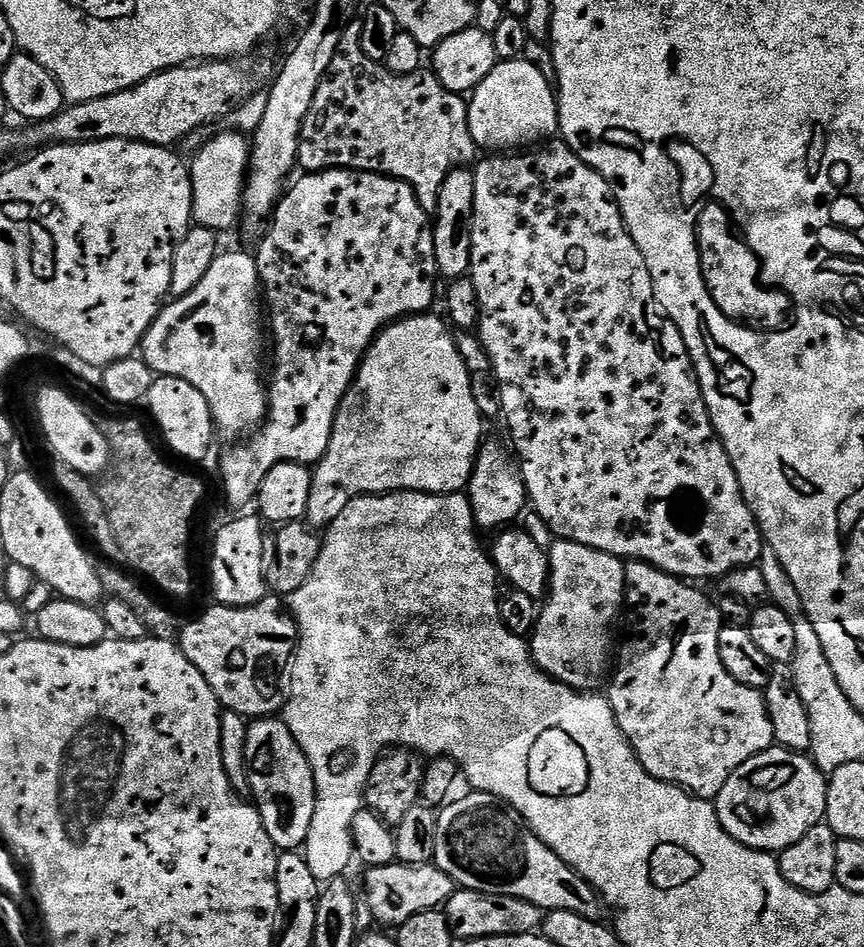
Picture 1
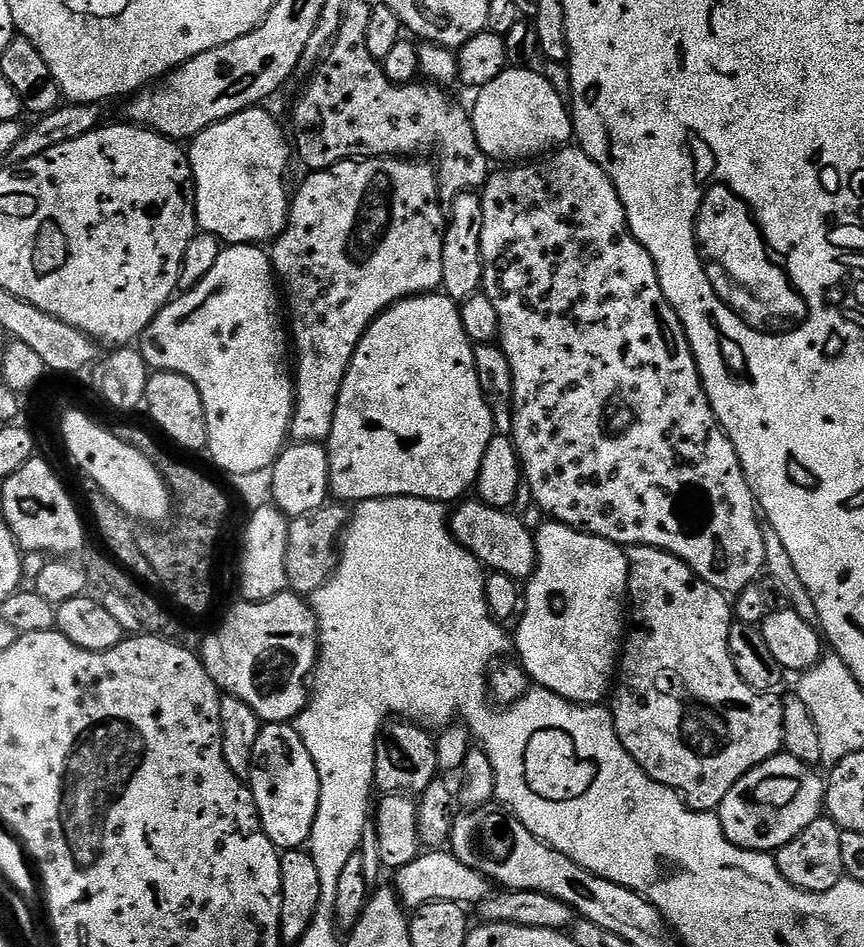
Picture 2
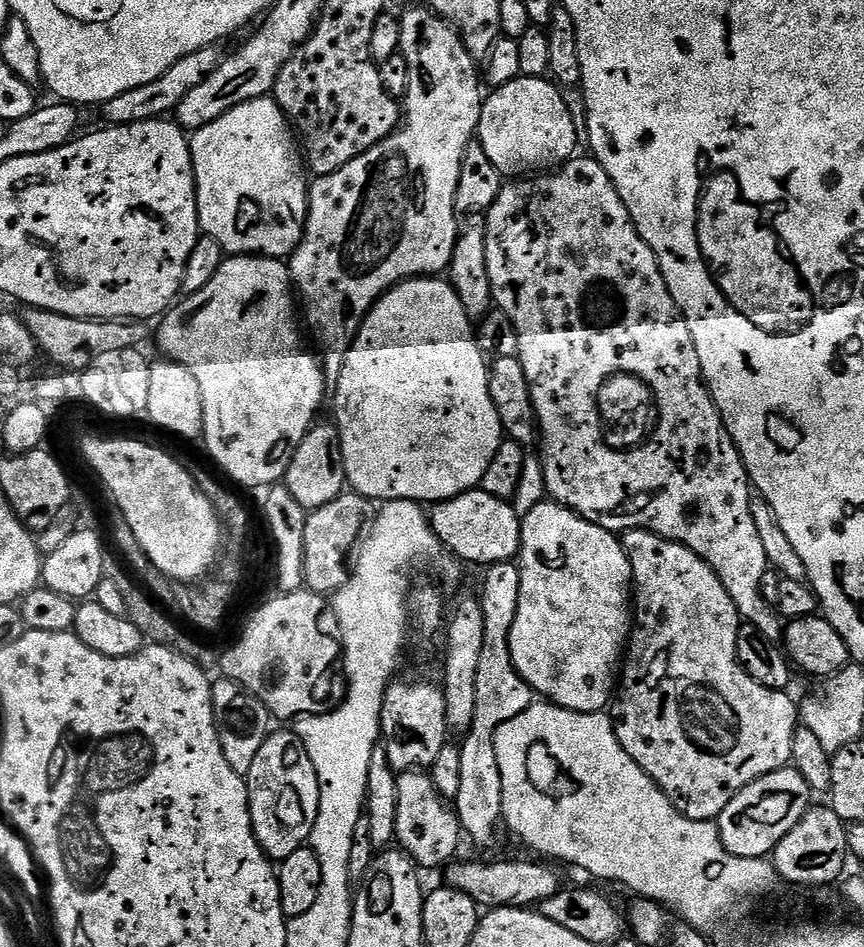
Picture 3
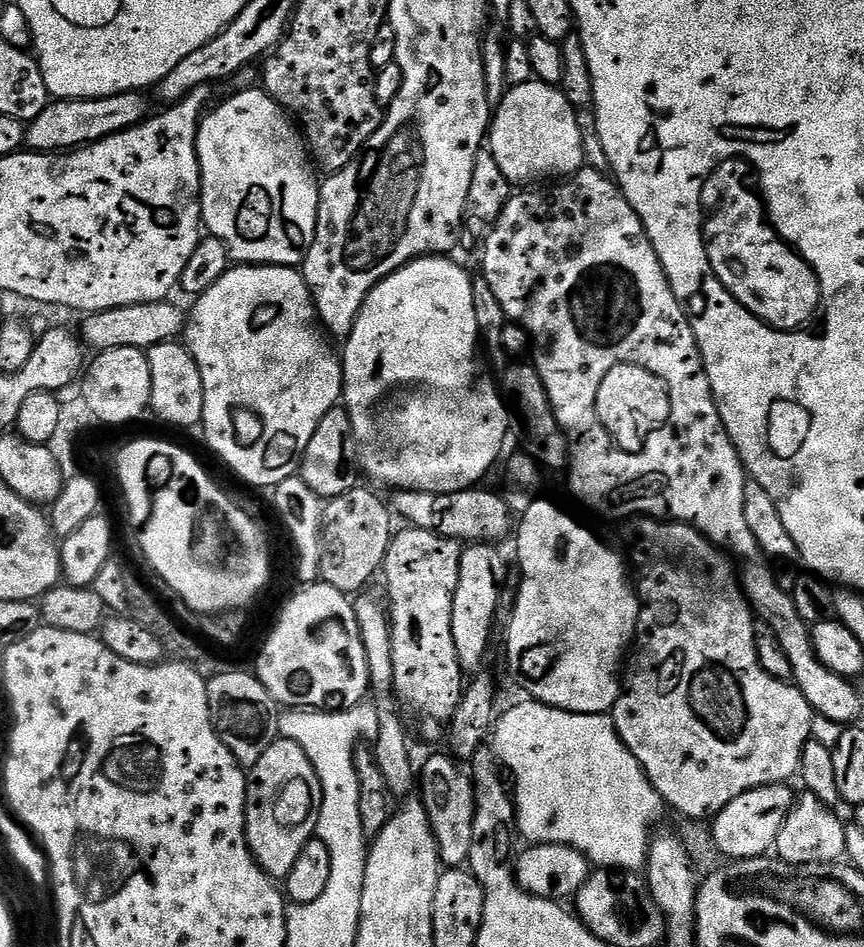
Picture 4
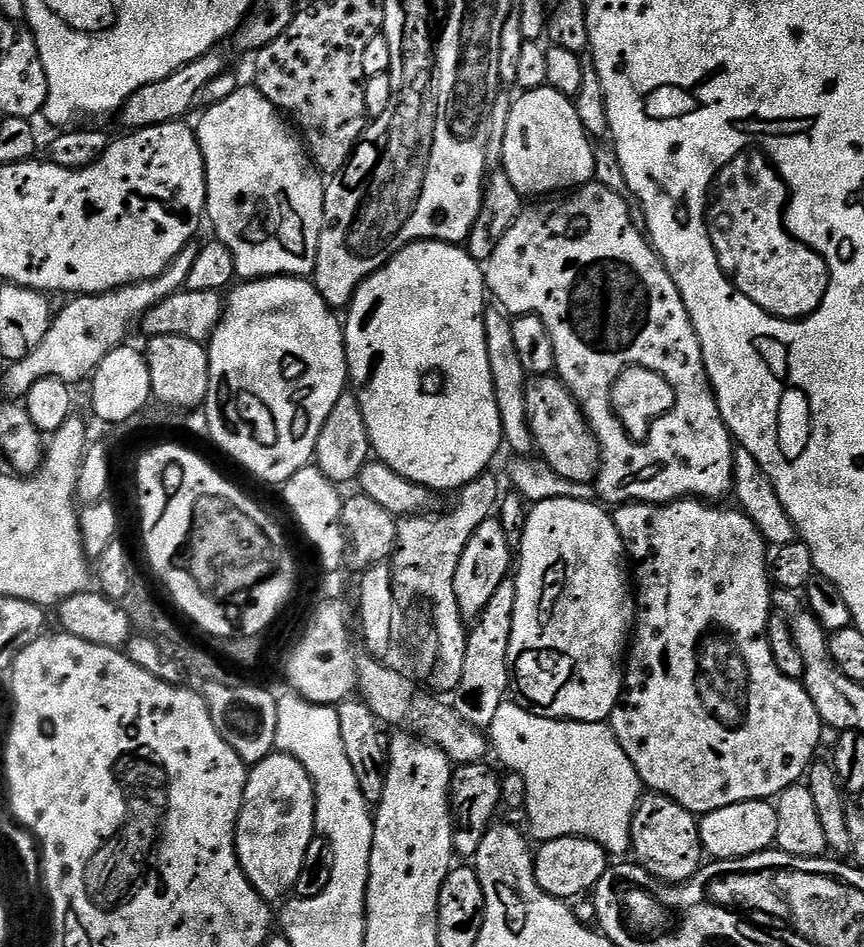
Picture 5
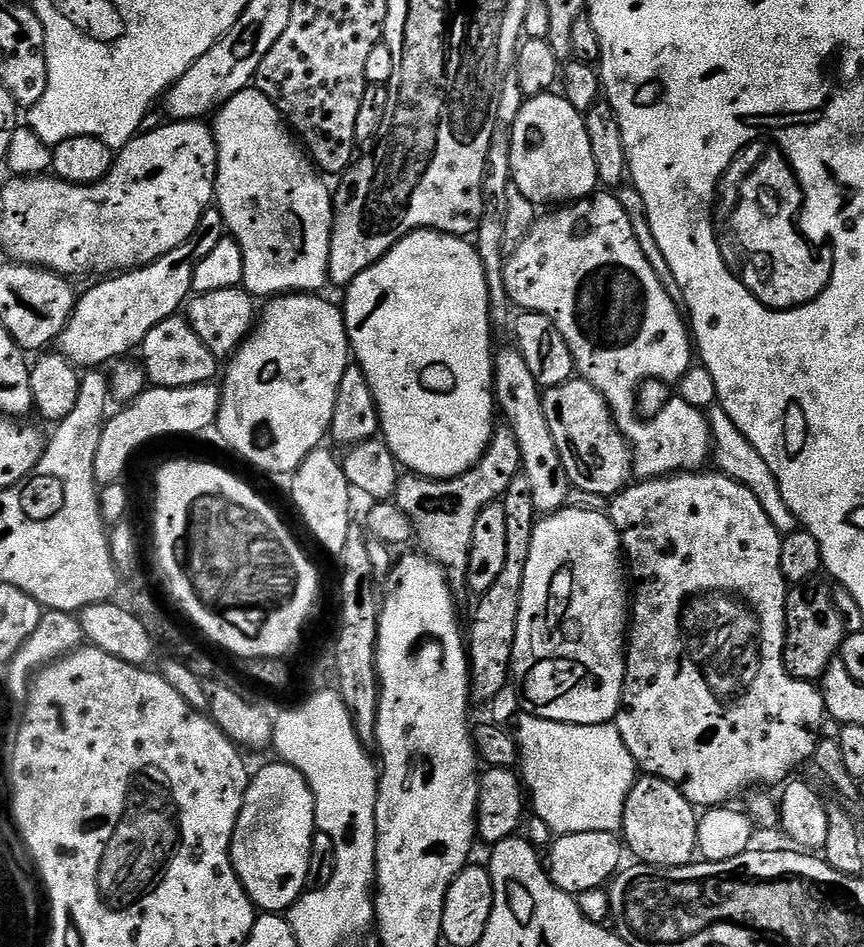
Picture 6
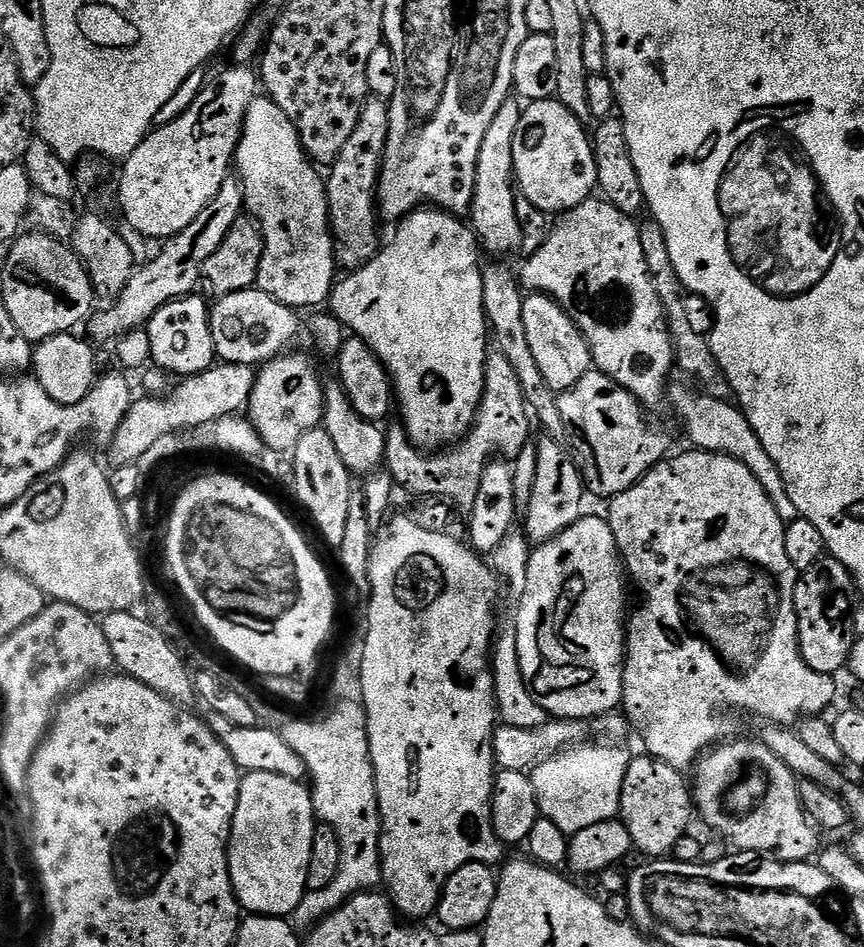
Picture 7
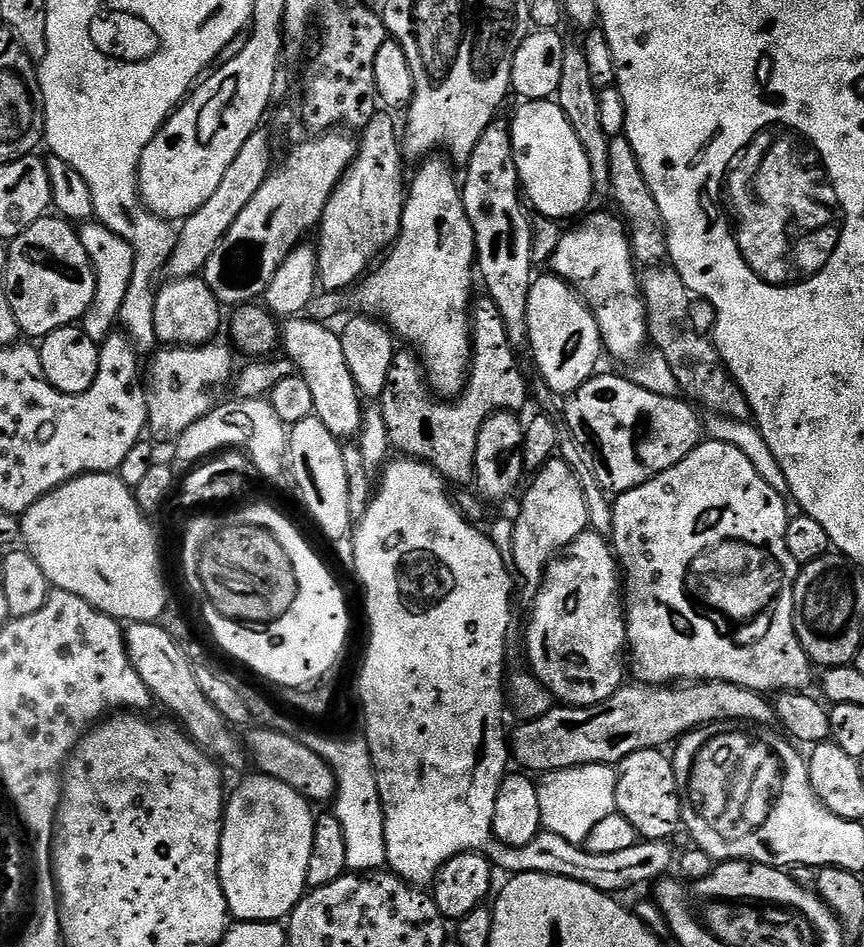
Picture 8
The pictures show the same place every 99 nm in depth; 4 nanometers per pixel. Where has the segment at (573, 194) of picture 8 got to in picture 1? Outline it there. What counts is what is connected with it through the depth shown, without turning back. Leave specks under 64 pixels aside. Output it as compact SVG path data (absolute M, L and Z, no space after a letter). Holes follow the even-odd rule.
M523 58L499 61L494 70L482 78L468 100L470 134L477 149L504 154L555 137L560 127L560 107L556 105L556 97L553 81L548 80L536 64Z

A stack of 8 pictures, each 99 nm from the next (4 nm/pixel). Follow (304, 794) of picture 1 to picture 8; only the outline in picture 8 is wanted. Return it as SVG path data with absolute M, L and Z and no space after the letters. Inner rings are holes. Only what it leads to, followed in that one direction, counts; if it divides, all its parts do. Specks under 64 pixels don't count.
M255 775L242 781L233 792L231 789L226 800L220 843L220 881L226 894L228 911L237 921L280 922L291 917L296 903L306 894L316 816L313 805L302 794L274 778Z

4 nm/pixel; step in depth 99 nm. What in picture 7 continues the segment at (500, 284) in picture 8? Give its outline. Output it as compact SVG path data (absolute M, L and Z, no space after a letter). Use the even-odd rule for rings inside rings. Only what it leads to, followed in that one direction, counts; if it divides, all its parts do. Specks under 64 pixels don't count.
M509 98L502 102L498 114L494 114L494 122L486 130L486 138L482 138L482 150L478 150L478 170L474 182L474 198L470 213L470 227L476 234L477 241L482 245L485 253L493 252L493 257L504 258L507 252L515 253L522 242L522 230L516 213L517 189L514 187L514 134L518 134L518 122L522 104L519 99Z

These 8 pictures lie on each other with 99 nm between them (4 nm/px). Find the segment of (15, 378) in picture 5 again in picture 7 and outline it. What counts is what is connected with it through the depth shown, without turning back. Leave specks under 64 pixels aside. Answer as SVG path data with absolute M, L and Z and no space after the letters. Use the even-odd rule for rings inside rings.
M236 178L225 180L218 194L214 194L210 206L206 206L206 210L202 210L202 214L198 214L198 218L194 218L194 222L190 222L186 230L163 241L159 245L160 253L145 268L140 266L135 269L120 296L104 306L101 312L99 309L87 321L87 335L93 341L115 342L129 332L143 329L149 318L158 314L158 310L162 310L162 306L181 300L183 296L193 295L201 283L210 254L214 254L214 250L218 250L218 246L226 242L226 234L230 234L230 230L236 225L236 221L241 219L244 211L244 185Z

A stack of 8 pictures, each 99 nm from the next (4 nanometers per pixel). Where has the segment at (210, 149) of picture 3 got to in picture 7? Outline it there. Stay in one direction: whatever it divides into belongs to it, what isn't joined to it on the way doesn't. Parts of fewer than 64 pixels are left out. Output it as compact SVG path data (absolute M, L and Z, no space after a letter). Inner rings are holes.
M257 98L248 107L244 119L244 129L240 135L240 145L236 147L234 161L238 179L244 185L244 206L247 215L255 220L262 238L262 262L258 266L255 287L261 288L270 298L282 302L288 308L303 310L316 308L331 297L337 283L338 265L332 225L328 219L328 190L325 177L315 172L313 161L308 159L298 130L286 114L267 98Z

